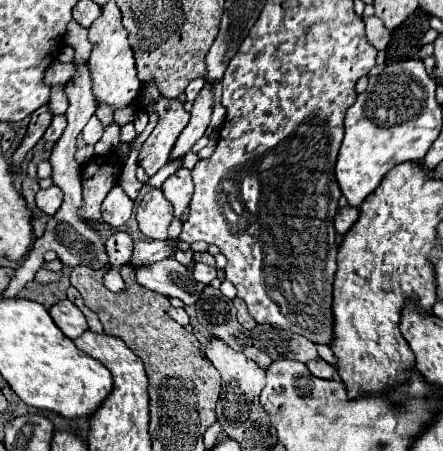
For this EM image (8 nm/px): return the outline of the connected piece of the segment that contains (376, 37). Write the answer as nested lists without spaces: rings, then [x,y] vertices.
[[[371,16],[371,18],[365,18],[365,26],[367,26],[369,42],[377,50],[385,50],[385,46],[389,44],[389,38],[391,38],[391,32],[385,28],[385,24],[377,16]]]

